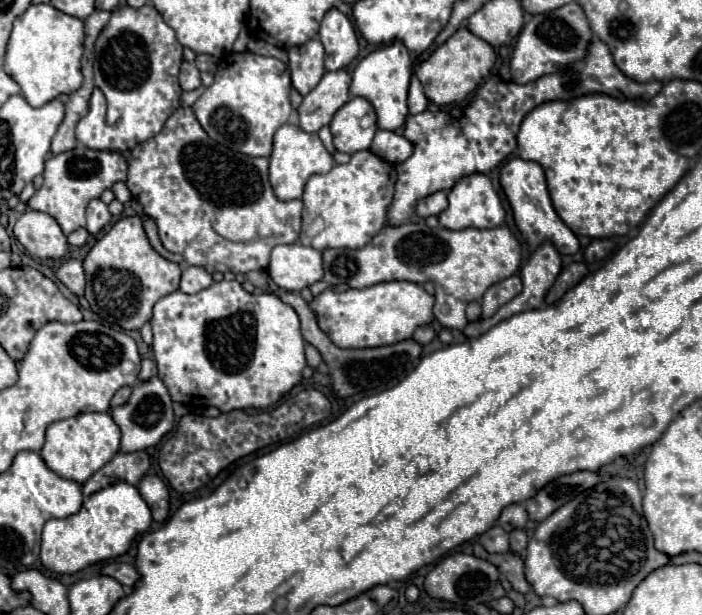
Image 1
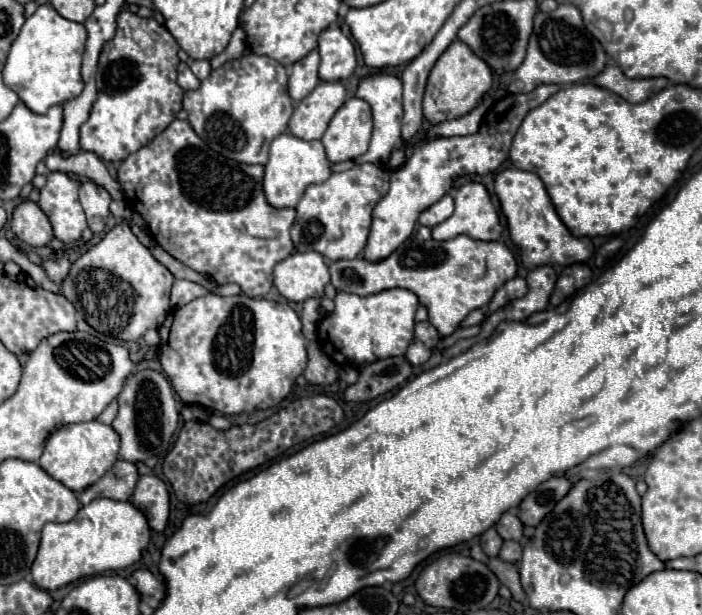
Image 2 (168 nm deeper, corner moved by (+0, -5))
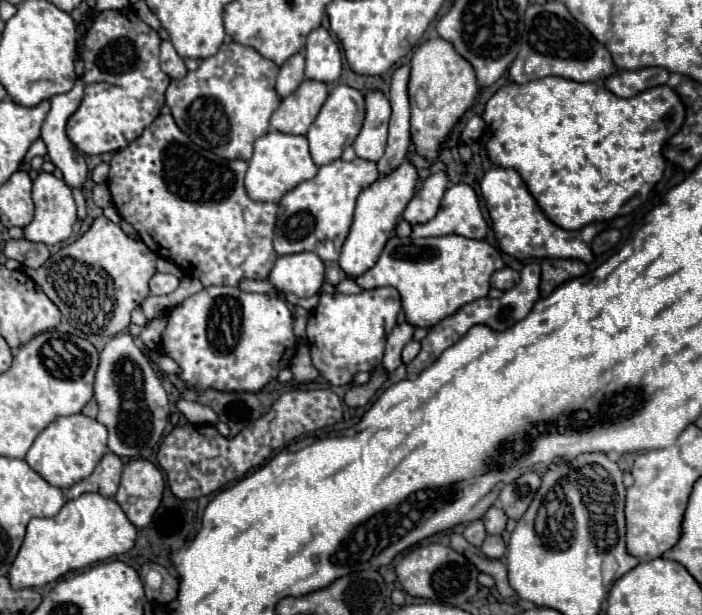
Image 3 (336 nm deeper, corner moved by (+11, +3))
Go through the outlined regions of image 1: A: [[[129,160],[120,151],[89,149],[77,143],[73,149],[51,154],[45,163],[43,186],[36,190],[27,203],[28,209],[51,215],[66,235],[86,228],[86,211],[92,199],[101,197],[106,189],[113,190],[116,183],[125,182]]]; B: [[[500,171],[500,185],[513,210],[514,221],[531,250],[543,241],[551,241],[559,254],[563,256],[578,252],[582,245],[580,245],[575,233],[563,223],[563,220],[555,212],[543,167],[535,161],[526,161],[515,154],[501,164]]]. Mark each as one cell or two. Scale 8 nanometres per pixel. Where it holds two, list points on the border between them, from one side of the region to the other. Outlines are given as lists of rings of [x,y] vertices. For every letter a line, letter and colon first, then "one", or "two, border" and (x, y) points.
A: one
B: one

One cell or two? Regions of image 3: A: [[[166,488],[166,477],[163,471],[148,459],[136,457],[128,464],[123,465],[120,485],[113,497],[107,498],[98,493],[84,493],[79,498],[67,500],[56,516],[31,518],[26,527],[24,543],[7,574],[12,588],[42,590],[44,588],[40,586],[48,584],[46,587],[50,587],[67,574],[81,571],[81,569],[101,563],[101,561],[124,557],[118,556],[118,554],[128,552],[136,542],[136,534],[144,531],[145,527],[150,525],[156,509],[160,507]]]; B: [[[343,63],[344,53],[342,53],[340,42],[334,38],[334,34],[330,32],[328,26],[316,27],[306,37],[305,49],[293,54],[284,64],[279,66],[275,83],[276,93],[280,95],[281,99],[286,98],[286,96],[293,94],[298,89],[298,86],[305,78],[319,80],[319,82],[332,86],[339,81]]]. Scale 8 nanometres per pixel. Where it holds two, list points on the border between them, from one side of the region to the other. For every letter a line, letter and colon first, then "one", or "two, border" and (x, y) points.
A: two, border (114, 497), (125, 514), (138, 531)
B: two, border (304, 50), (304, 75), (306, 77)

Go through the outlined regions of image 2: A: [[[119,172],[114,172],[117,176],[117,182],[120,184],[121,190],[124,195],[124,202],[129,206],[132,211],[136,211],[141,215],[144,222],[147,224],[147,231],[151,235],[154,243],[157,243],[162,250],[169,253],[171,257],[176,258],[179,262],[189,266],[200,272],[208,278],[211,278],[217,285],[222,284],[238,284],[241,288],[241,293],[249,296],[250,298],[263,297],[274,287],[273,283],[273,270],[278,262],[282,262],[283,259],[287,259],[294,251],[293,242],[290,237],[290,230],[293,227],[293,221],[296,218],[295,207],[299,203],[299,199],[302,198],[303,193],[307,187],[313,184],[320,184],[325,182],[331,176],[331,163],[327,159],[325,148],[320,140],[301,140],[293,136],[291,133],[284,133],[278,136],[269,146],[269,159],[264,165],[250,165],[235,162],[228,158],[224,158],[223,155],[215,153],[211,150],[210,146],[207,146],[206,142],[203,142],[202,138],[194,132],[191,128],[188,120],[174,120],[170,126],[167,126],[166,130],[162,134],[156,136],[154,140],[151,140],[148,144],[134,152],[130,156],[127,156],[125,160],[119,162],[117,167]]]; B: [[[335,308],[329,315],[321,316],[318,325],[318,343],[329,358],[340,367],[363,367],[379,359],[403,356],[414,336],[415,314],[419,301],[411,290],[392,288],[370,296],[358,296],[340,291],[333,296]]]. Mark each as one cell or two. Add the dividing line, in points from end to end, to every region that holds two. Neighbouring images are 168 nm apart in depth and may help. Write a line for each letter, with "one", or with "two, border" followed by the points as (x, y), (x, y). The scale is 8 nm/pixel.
A: two, border (264, 165), (261, 189), (266, 201), (275, 207), (293, 207)
B: one

